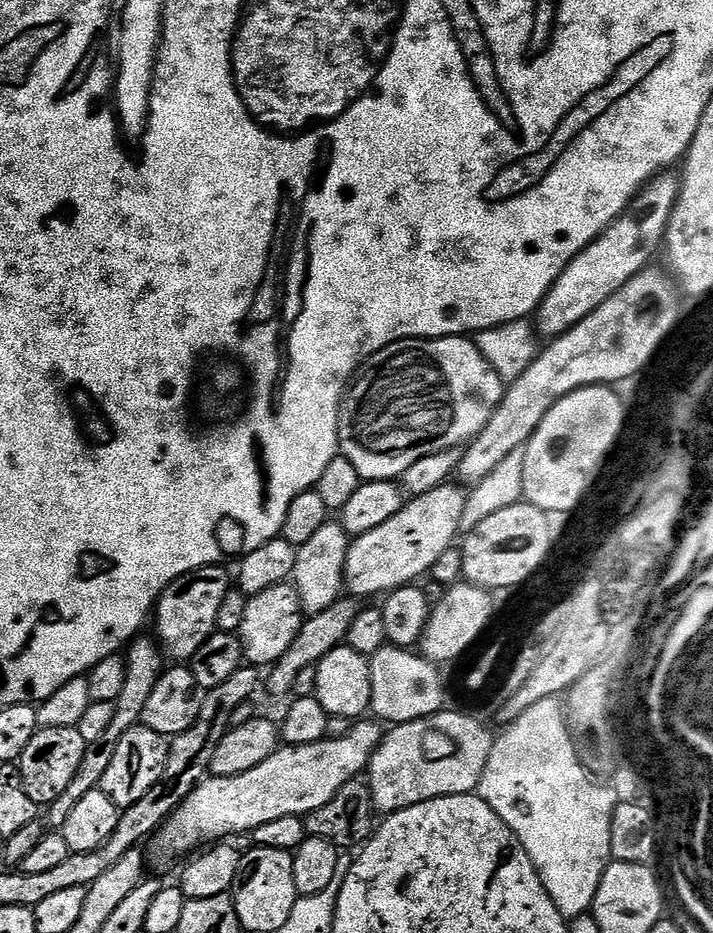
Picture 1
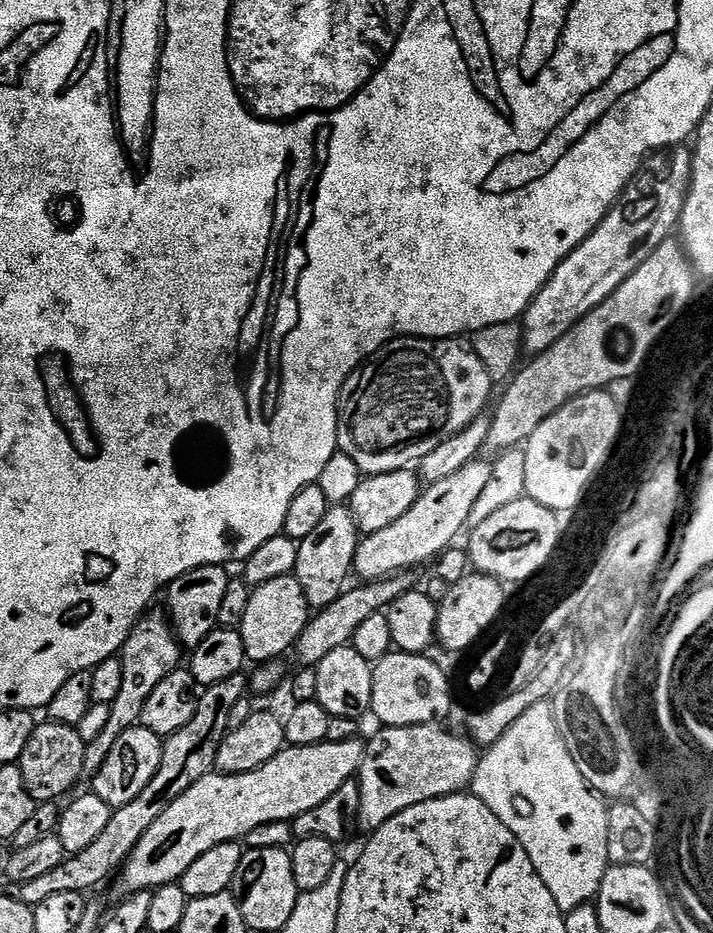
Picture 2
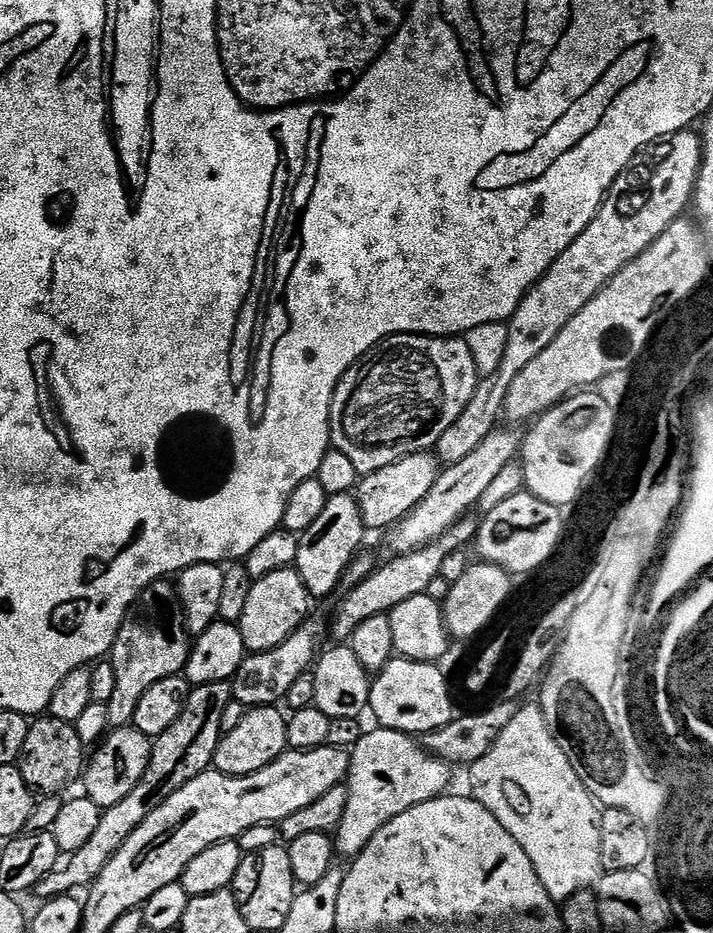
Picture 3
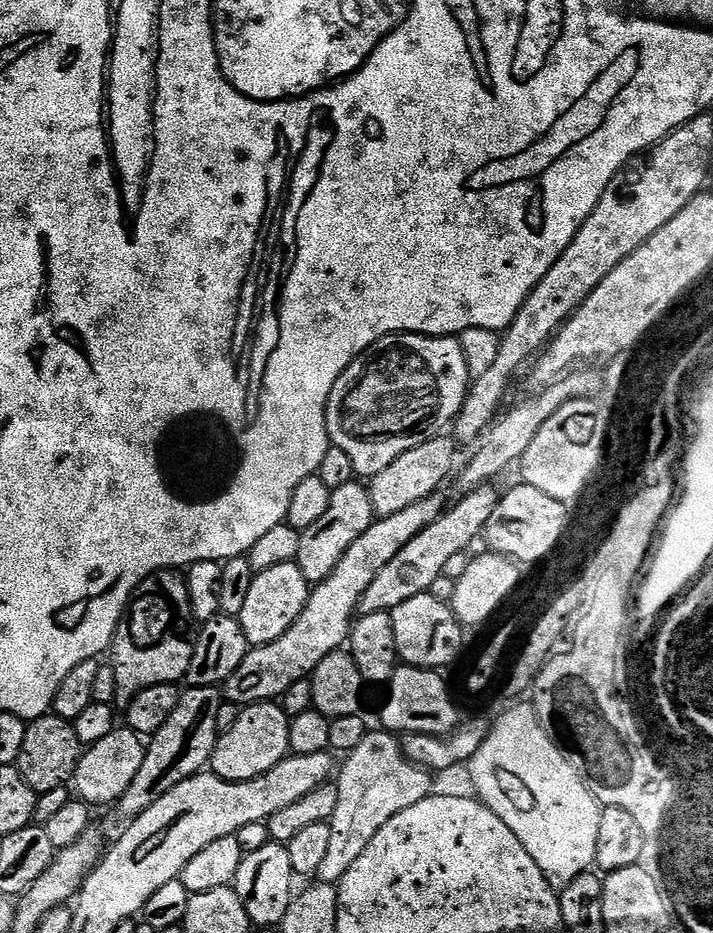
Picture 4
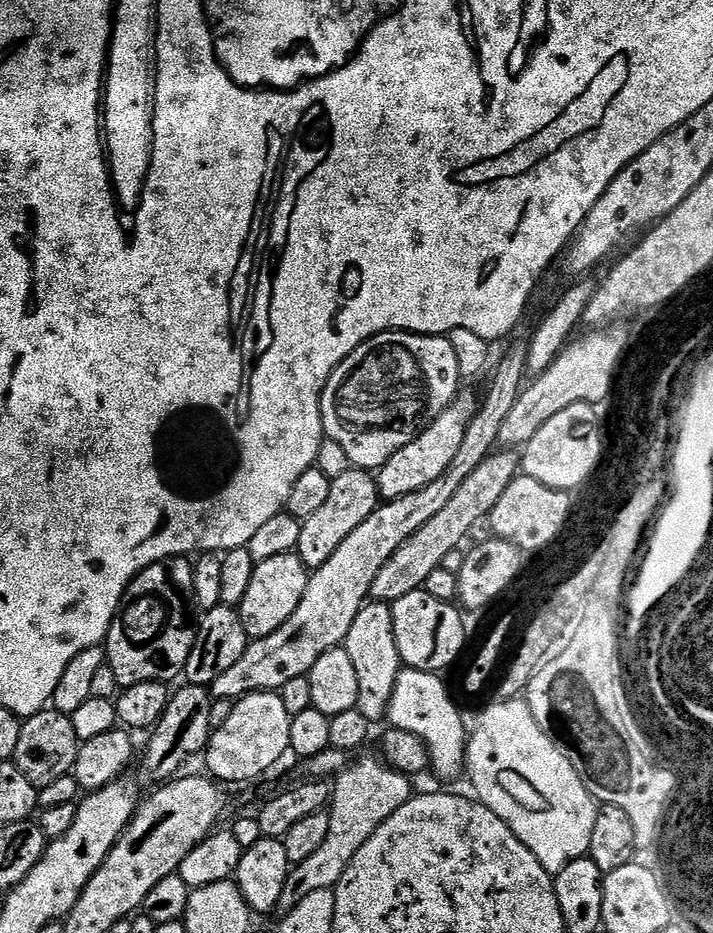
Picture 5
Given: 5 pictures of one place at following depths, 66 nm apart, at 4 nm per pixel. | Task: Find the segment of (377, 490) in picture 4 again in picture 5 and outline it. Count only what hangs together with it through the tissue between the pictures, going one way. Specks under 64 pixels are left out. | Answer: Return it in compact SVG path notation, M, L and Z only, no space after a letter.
M457 392L450 406L434 420L432 425L417 436L414 442L402 446L398 454L389 458L375 473L376 489L380 492L381 501L397 500L406 494L414 494L422 490L422 486L430 486L442 474L446 474L446 466L454 462L458 449L462 447L462 438L466 438L466 430L470 422L480 410L481 401L472 392Z

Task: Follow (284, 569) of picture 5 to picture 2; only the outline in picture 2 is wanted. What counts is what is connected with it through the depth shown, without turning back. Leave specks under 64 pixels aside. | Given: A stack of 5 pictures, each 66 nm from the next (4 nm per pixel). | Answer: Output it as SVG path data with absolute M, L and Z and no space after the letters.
M295 575L274 578L270 582L262 582L252 588L250 602L246 606L246 614L239 626L246 657L253 665L267 664L268 661L279 661L283 652L291 653L296 646L296 639L306 630L310 619L310 609L306 602L306 594L302 594L302 586L296 580Z

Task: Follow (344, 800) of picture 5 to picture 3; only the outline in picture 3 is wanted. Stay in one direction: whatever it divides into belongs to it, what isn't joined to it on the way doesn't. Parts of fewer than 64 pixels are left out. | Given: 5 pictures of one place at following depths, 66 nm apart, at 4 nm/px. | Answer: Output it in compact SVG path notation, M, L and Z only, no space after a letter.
M385 726L373 732L365 731L352 749L348 758L348 797L346 812L342 822L334 833L334 848L347 858L357 854L398 814L406 814L422 802L430 802L449 791L448 783L452 780L453 765L435 756L423 747L415 735L400 732Z

